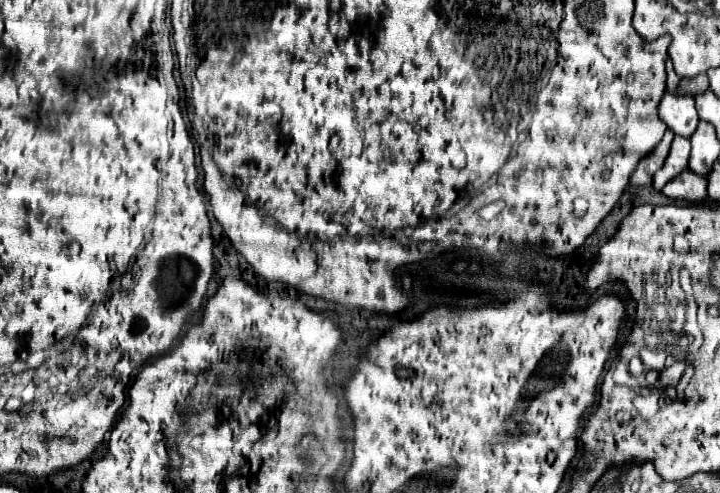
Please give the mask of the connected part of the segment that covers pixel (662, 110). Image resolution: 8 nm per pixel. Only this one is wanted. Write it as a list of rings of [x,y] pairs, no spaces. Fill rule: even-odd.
[[[665,93],[659,103],[659,117],[667,123],[667,127],[681,137],[691,137],[697,129],[699,117],[695,109],[693,97],[681,97]]]

